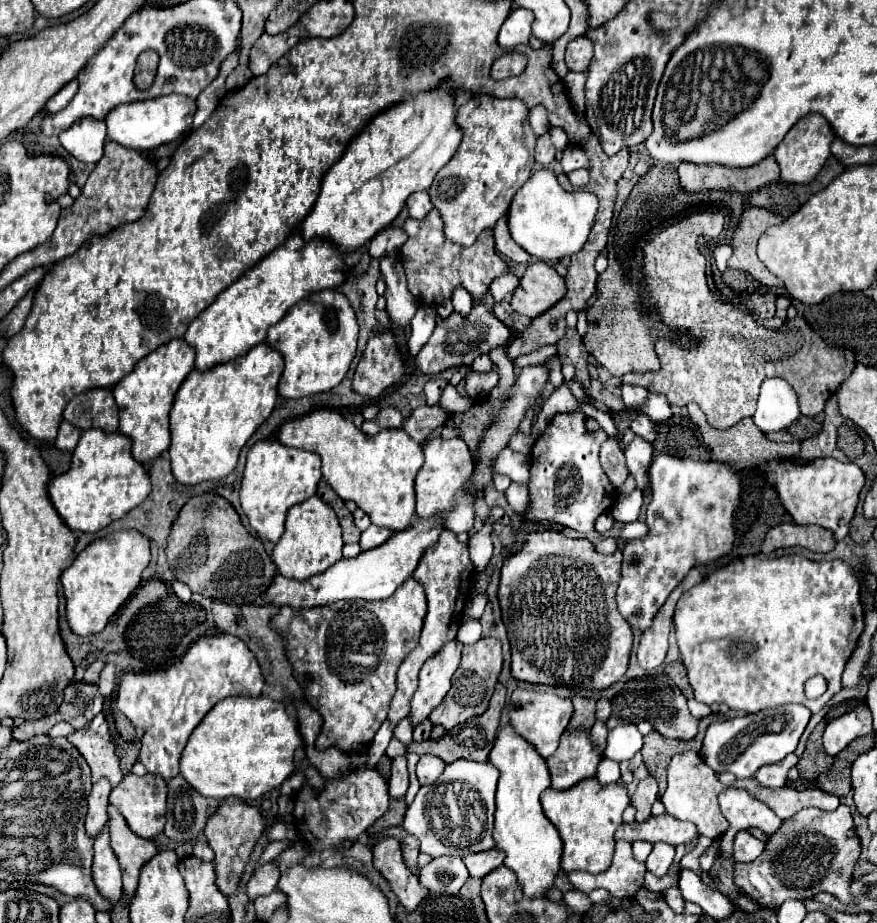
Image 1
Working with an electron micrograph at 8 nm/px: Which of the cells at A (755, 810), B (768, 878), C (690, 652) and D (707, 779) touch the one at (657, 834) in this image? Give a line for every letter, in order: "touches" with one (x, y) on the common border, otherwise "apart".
A: apart
B: apart
C: apart
D: touches (684, 820)

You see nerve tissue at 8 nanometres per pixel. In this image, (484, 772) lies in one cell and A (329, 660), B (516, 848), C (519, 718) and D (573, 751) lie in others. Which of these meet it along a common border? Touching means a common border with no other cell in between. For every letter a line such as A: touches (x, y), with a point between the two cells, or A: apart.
A: apart
B: touches (494, 801)
C: apart
D: apart

